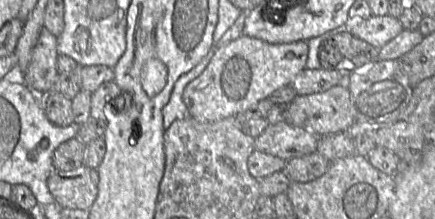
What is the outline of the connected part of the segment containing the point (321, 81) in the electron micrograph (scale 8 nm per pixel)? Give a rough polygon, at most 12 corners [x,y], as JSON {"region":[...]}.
{"region":[[303,69],[290,86],[297,95],[348,86],[348,76]]}

